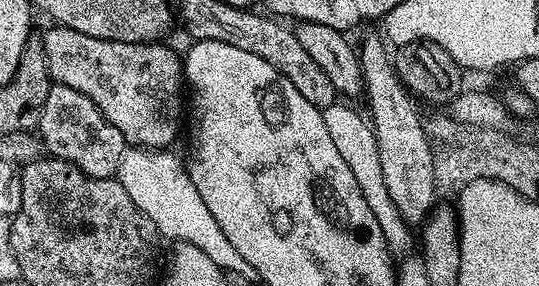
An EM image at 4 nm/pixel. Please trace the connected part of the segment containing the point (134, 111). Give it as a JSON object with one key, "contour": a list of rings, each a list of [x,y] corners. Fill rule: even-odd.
{"contour":[[[50,25],[42,35],[42,44],[51,80],[84,93],[107,121],[120,129],[127,144],[138,149],[175,146],[178,130],[184,127],[184,63],[173,47],[160,41],[121,43],[88,37],[88,33],[61,25]]]}

